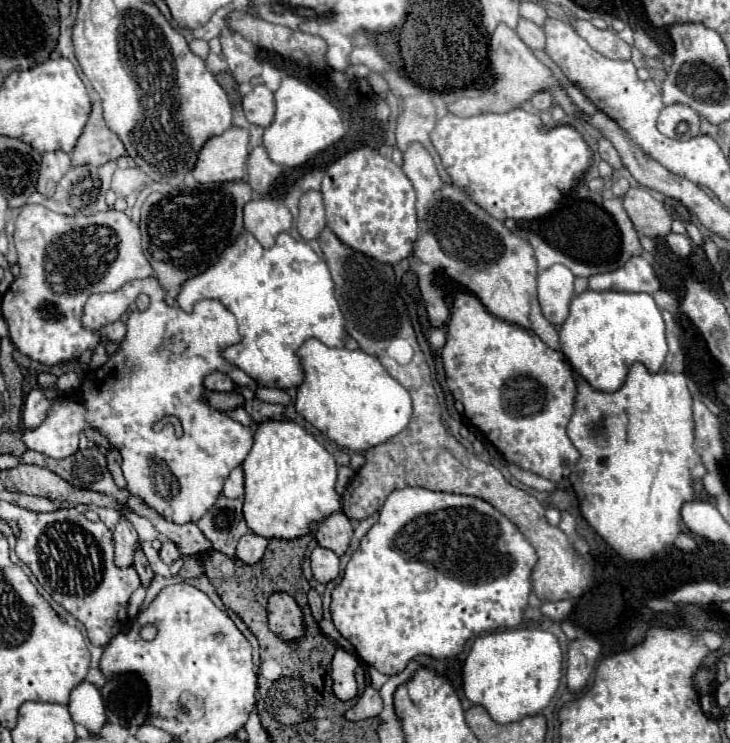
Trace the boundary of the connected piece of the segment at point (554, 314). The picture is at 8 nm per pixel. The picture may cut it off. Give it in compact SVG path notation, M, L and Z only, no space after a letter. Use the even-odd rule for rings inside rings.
M553 265L539 273L539 305L551 325L567 319L573 297L573 273L565 265Z

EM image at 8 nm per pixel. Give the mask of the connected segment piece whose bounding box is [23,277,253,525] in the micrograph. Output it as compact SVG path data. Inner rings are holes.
M149 277L149 309L145 313L129 311L129 319L125 323L127 337L121 343L121 349L101 369L89 373L83 379L81 395L53 401L47 419L37 429L23 429L23 441L37 453L53 459L65 459L77 453L77 439L81 431L85 431L87 427L101 431L109 439L109 443L115 445L123 455L121 469L127 479L127 491L135 497L141 497L141 501L145 501L167 521L183 525L189 521L197 523L215 505L217 497L221 497L225 477L243 463L253 445L253 431L251 427L229 419L225 413L215 411L201 401L201 395L205 393L203 377L211 371L225 373L236 385L246 387L243 381L237 383L232 378L233 373L241 371L221 357L221 349L241 341L233 313L215 299L199 301L195 303L193 313L185 313L179 307L165 305L163 297L165 293L159 287L157 279ZM167 415L173 415L181 421L181 437L155 433L151 429L153 423L161 421Z

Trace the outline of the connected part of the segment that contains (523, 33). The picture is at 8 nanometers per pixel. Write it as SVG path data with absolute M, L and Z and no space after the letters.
M521 19L519 25L517 25L517 33L519 33L519 37L521 37L531 49L545 51L545 35L543 35L543 29L537 27L535 23L531 23L531 21L527 21L527 19Z

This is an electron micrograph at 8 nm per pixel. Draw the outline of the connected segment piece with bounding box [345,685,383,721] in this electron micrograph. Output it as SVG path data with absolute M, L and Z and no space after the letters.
M369 685L369 687L363 691L363 695L359 697L357 705L345 713L345 719L347 719L347 721L361 721L361 719L377 717L381 709L383 709L383 701L381 701L379 693Z

